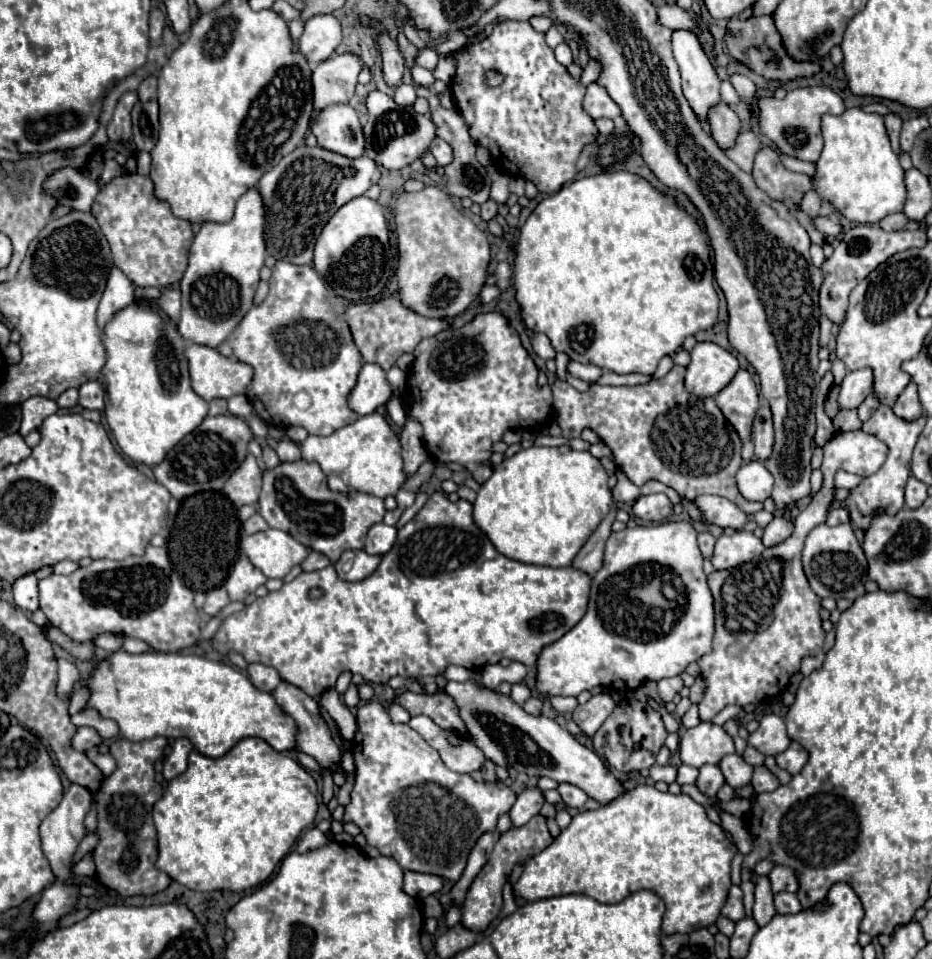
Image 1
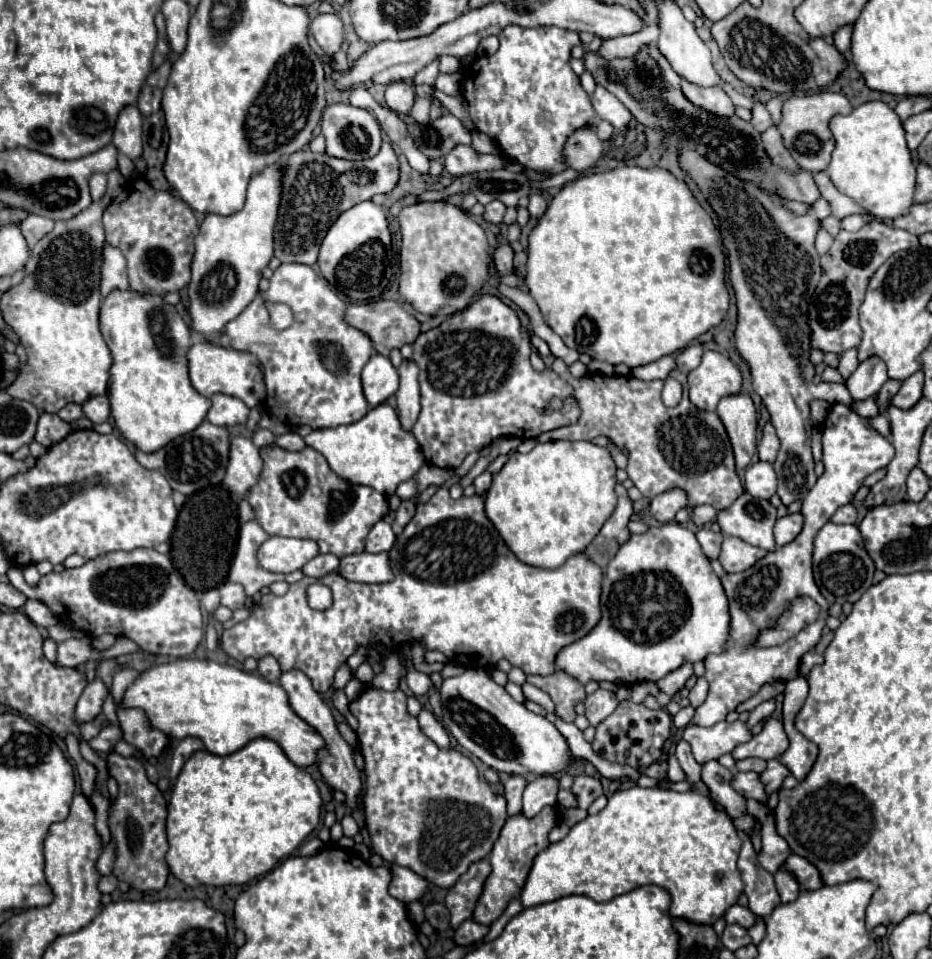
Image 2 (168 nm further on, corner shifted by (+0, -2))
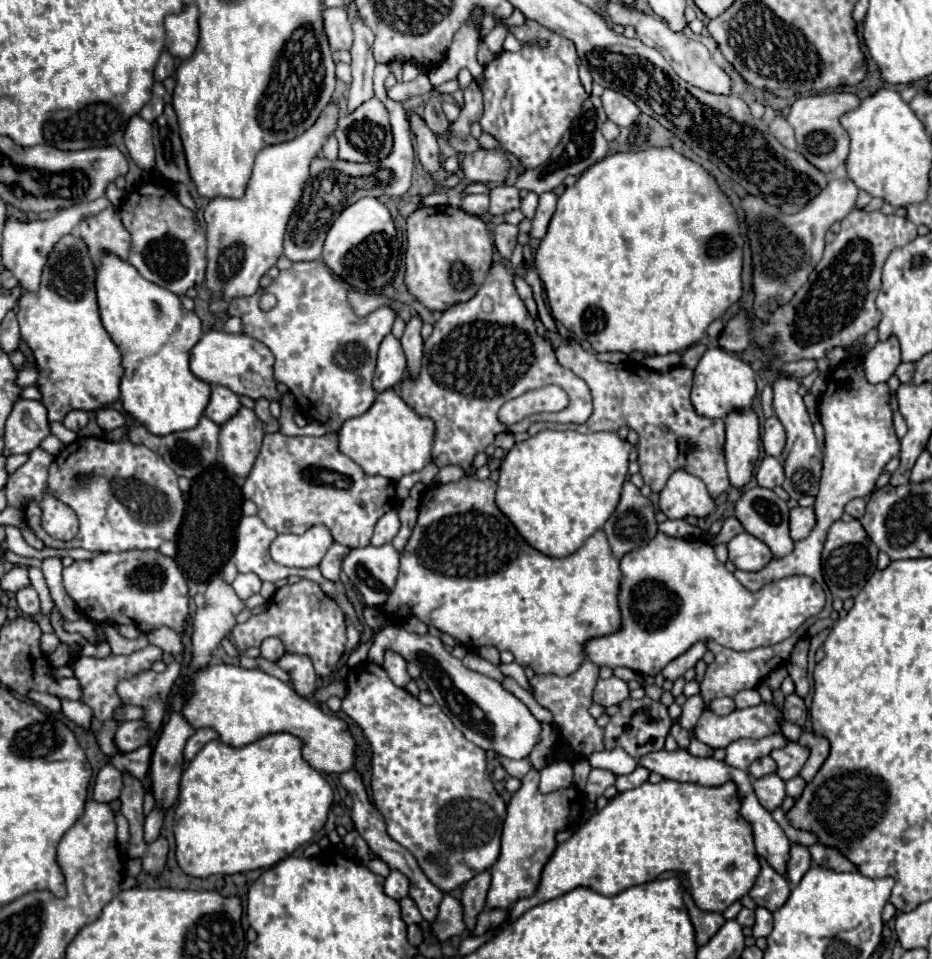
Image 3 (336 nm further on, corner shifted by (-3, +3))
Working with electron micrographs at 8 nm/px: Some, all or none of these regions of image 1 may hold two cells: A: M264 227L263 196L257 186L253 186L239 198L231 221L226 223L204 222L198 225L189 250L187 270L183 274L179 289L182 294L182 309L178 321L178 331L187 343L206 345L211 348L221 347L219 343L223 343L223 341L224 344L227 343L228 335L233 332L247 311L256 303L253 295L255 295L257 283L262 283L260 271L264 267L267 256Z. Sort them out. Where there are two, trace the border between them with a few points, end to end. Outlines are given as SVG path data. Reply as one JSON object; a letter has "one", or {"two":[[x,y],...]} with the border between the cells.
{"A":"one"}

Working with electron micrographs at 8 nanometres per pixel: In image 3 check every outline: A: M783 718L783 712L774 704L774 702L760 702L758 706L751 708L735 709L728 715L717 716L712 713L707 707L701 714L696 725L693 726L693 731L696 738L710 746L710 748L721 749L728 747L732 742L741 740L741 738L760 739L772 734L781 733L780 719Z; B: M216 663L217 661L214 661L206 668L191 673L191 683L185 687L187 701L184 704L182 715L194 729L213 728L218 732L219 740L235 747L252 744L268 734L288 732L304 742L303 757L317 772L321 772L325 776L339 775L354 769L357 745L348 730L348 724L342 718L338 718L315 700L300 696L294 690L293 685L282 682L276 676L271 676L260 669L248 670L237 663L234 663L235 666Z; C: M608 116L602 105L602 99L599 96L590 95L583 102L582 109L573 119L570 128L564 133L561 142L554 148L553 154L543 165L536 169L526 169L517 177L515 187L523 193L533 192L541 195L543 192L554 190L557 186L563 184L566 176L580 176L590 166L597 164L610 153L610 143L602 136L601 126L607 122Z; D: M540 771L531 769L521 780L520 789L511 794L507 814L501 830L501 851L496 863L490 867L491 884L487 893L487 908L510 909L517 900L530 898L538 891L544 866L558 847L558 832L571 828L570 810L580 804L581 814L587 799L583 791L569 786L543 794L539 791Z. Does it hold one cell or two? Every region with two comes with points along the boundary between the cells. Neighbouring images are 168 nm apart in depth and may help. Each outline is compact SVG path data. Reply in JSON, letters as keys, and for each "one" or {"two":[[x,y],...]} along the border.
{"A":"one","B":"one","C":"one","D":"one"}

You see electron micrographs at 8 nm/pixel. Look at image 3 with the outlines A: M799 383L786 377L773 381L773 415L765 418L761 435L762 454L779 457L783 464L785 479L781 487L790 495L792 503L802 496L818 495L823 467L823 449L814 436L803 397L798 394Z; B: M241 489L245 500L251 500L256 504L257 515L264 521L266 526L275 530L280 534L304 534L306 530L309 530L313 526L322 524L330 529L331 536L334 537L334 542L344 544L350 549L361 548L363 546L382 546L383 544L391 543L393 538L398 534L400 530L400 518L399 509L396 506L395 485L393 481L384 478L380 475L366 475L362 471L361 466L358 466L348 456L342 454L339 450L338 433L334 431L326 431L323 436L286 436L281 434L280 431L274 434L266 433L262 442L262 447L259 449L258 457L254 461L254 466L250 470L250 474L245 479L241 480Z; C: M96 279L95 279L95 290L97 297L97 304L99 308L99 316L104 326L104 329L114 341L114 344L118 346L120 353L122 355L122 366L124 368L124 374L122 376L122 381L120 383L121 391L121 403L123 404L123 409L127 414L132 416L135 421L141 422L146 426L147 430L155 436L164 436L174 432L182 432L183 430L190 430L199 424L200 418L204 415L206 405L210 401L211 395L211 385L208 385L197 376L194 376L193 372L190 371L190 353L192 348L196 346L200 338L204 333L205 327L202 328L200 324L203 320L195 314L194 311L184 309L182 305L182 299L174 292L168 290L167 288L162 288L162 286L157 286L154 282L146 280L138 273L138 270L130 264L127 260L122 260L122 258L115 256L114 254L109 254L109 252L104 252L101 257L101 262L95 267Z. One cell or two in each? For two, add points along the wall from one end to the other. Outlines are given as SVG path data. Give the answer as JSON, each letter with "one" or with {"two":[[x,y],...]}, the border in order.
{"A":{"two":[[773,415],[783,427],[786,436],[785,444],[779,457]]},"B":{"two":[[395,507],[390,508],[374,525],[370,538],[371,544]]},"C":"one"}

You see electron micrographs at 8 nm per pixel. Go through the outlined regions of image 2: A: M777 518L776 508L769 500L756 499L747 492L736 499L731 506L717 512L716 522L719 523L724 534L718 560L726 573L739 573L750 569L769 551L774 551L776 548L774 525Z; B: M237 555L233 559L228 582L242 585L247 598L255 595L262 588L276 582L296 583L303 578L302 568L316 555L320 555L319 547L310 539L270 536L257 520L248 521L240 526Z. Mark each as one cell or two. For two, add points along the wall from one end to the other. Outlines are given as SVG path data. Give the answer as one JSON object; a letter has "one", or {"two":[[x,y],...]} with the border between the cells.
{"A":{"two":[[724,536],[737,536],[751,544],[761,546],[767,552]]},"B":{"two":[[269,535],[256,551],[257,561],[271,572],[289,573],[294,570],[301,570]]}}

